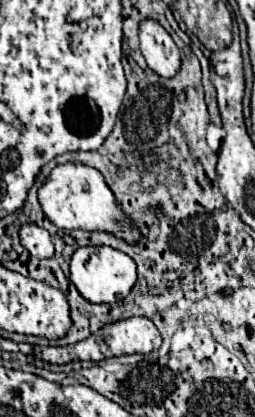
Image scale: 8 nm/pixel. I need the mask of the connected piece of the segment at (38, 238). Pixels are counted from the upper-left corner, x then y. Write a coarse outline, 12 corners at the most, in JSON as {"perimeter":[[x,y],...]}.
{"perimeter":[[35,223],[23,225],[19,235],[35,257],[53,255],[51,235]]}

